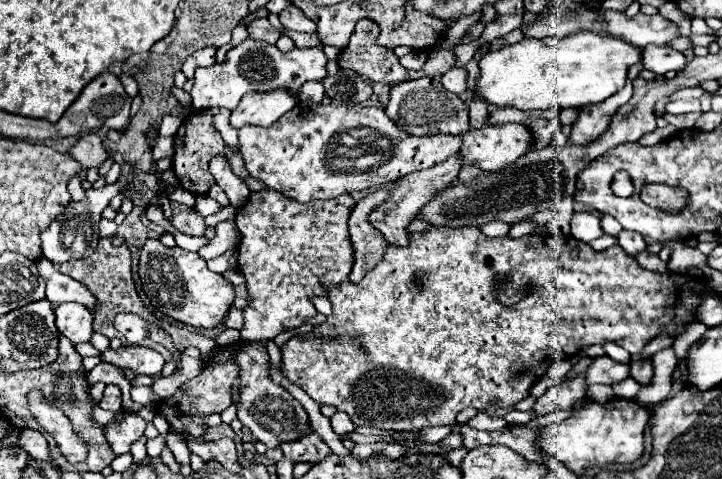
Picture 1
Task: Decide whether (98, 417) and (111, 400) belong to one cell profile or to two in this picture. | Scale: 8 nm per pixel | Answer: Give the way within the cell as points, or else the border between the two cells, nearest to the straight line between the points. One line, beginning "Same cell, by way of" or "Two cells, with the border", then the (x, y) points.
Two cells, with the border (98, 406), (101, 407), (101, 409), (107, 411), (117, 412)

